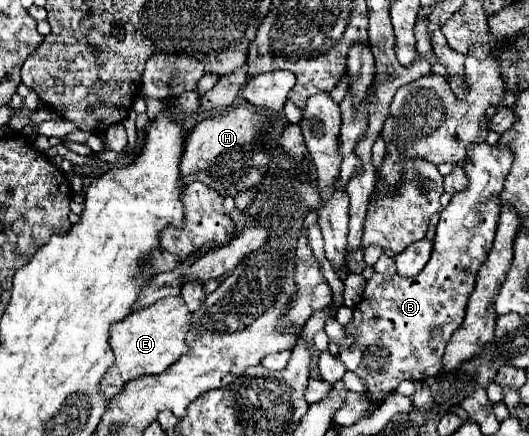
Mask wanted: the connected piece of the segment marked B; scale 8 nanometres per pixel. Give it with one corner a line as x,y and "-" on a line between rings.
469,144
465,160
469,186
453,194
449,206
441,212
433,252
421,274
411,278
373,274
367,280
361,302
353,308
353,322
345,326
347,334
355,336
355,344
347,350
341,348
339,360
369,384
375,402
383,402
395,392
401,380
439,374
445,344
465,318
477,272
493,246
501,206
499,194
511,162
513,152
507,144

